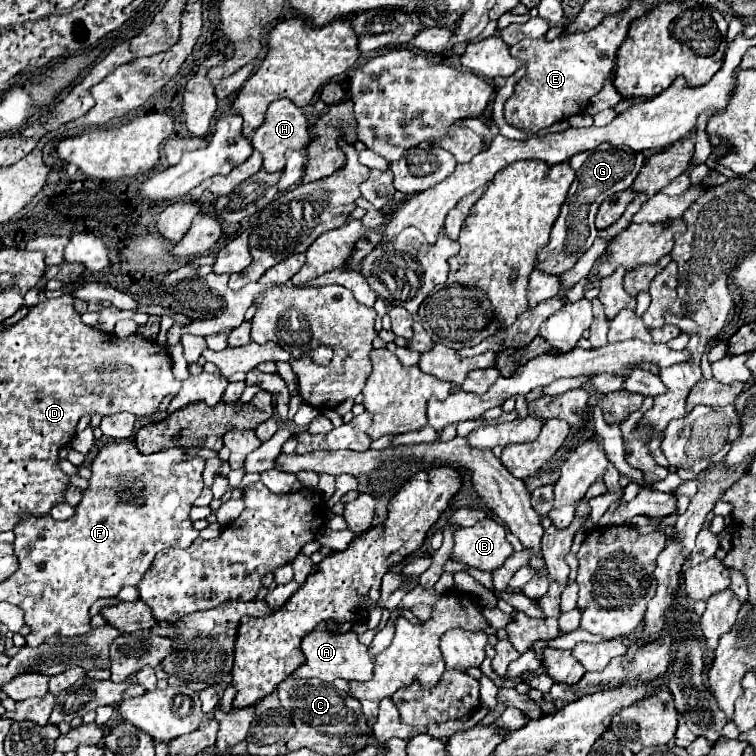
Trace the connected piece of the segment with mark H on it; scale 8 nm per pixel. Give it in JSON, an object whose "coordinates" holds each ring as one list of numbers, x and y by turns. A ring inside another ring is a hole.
{"coordinates":[[274,100,264,116,264,122,254,130,252,134,252,146,262,154,264,158,264,170,266,172,278,172,282,170,282,164,286,164,286,152,288,150,302,150,308,140,308,122,300,108,296,108,290,100]]}

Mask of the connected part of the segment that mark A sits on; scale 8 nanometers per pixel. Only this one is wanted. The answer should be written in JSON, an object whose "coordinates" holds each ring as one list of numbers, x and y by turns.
{"coordinates":[[320,622,314,632,302,638,302,652,306,662,292,674,294,678,320,678,324,682,332,682,334,678,344,680,370,680,374,670,374,656,370,654,370,646,358,642,354,630,348,632,334,632,326,628,326,622]]}

